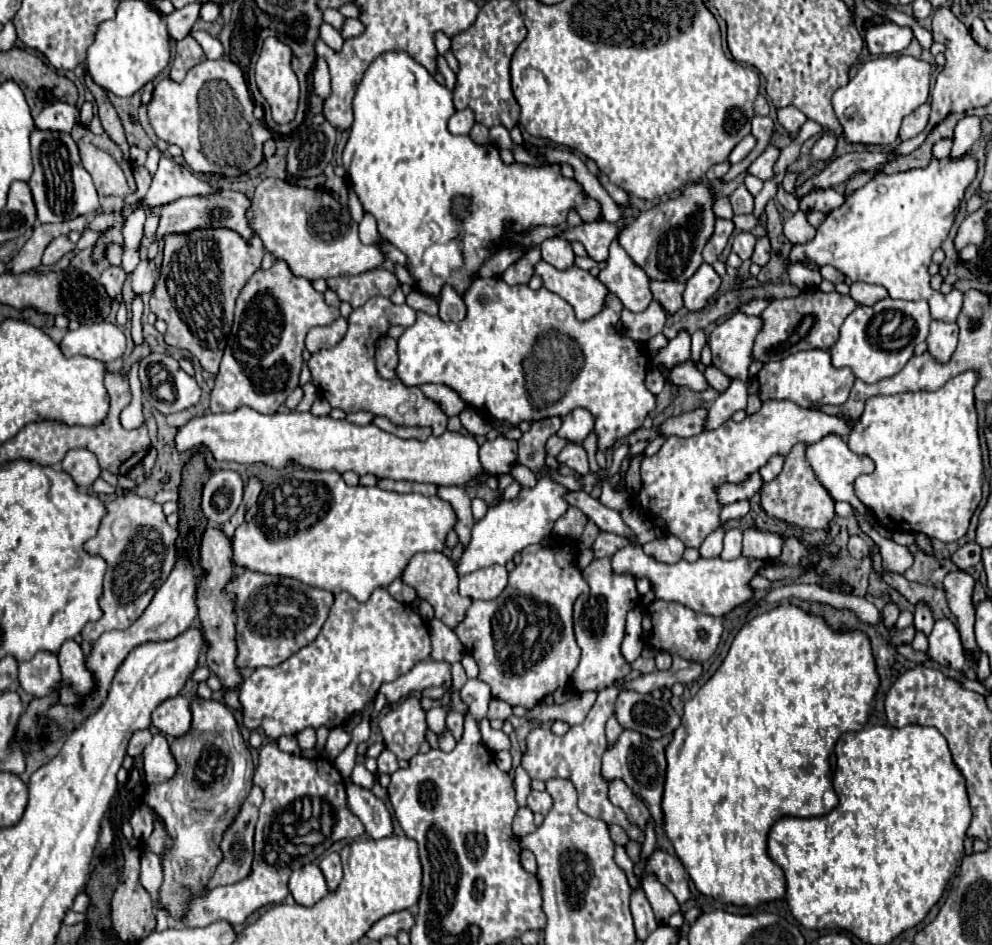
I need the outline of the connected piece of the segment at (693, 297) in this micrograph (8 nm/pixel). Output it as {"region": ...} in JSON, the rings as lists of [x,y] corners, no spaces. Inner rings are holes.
{"region":[[[702,263],[696,275],[692,275],[692,279],[688,279],[686,283],[684,307],[690,311],[702,309],[708,303],[708,299],[718,291],[718,287],[720,287],[720,275],[714,271],[712,265]]]}

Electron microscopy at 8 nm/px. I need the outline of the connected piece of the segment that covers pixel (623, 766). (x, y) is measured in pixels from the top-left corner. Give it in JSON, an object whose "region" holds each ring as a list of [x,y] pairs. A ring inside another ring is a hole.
{"region":[[[622,731],[618,741],[610,745],[602,757],[602,775],[610,783],[614,779],[622,779],[634,795],[650,809],[652,819],[656,825],[662,825],[662,791],[664,791],[664,775],[666,775],[666,759],[664,759],[664,747],[670,743],[672,735],[664,735],[664,739],[644,739],[638,731]]]}

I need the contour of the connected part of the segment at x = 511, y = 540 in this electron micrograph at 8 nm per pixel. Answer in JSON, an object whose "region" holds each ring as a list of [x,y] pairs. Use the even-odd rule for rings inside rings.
{"region":[[[542,477],[538,479],[534,489],[522,489],[516,499],[500,501],[498,505],[490,507],[486,517],[476,521],[472,527],[470,543],[464,547],[464,553],[456,563],[458,575],[462,577],[476,569],[496,565],[496,563],[506,565],[524,547],[532,543],[540,543],[544,537],[548,537],[554,527],[554,521],[560,515],[564,515],[568,509],[568,503],[564,501],[566,491],[568,491],[566,487],[554,483],[550,477]]]}

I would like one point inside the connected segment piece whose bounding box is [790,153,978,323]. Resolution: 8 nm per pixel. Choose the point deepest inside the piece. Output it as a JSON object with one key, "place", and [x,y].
{"place":[885,233]}

